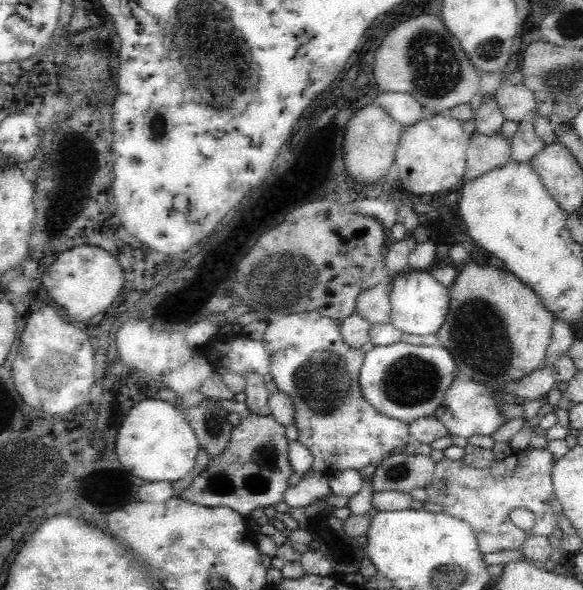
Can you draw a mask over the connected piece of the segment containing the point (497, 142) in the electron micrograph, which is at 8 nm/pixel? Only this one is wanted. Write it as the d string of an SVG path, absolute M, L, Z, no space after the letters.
M473 132L466 152L466 172L464 180L470 182L485 175L492 169L510 162L511 141L500 132L485 136Z

